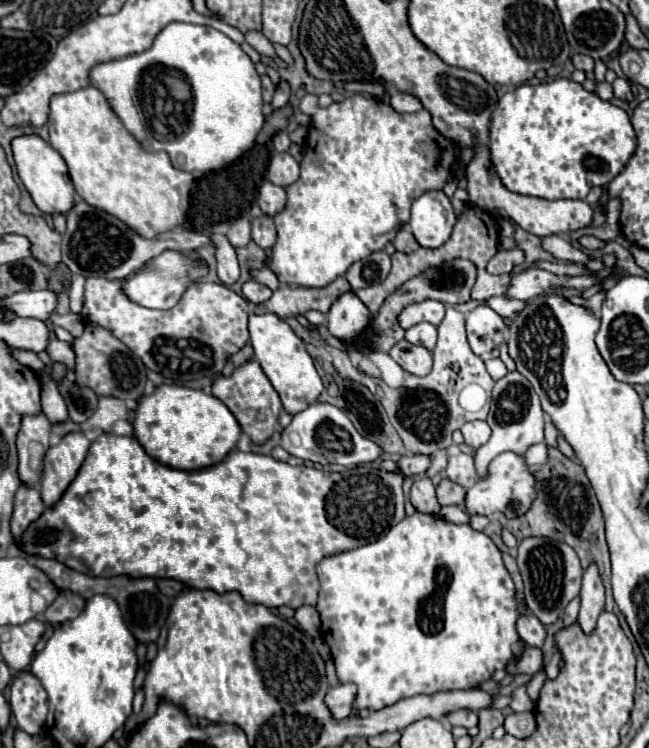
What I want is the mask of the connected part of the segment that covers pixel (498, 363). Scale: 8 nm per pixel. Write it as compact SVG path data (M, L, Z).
M485 359L485 365L487 365L487 371L493 377L493 381L501 379L507 373L507 367L503 365L501 359Z

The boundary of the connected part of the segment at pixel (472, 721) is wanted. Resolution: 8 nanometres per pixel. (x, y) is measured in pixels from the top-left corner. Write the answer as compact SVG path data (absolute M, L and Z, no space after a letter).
M457 711L457 715L447 715L447 721L451 725L461 725L465 729L471 729L471 727L479 725L479 717L473 715L471 711Z

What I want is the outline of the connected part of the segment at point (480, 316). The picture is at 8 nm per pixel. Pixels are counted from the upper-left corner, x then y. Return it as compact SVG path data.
M479 305L467 315L467 339L475 355L487 357L505 341L507 325L493 309Z

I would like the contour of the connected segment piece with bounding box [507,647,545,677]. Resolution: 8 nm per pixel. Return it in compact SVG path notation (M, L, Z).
M527 647L525 649L525 655L519 663L515 661L509 661L507 665L507 671L509 673L525 673L525 675L535 675L537 671L545 669L545 661L543 661L543 651L541 649L535 649L535 647Z

